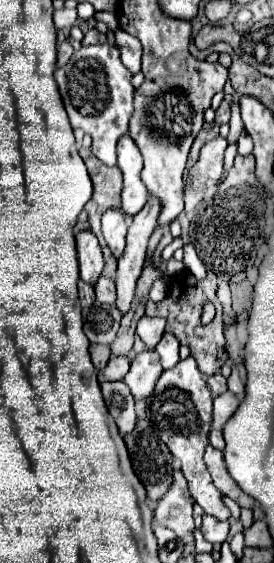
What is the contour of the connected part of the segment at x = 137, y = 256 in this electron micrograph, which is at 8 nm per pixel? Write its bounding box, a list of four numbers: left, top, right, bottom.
[115,196,159,314]

